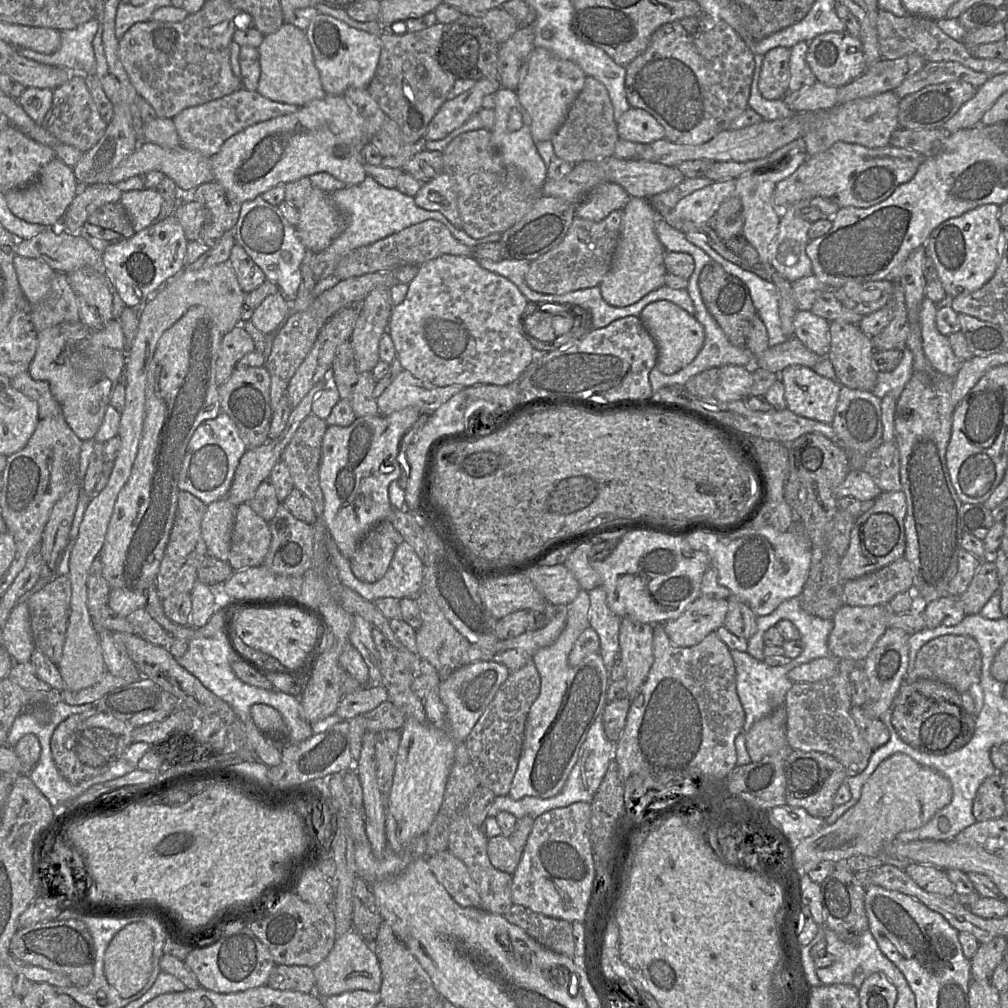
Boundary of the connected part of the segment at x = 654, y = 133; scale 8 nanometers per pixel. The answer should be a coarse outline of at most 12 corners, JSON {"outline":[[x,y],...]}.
{"outline":[[631,107],[617,122],[620,139],[643,145],[665,138],[661,124]]}

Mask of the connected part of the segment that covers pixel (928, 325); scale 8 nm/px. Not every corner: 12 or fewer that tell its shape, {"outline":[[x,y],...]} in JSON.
{"outline":[[936,304],[920,308],[922,347],[933,368],[955,377],[963,361],[936,327]]}

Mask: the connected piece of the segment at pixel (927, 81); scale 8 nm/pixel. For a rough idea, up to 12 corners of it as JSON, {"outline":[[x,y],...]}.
{"outline":[[927,62],[893,92],[903,99],[954,81],[978,89],[991,78],[958,62]]}

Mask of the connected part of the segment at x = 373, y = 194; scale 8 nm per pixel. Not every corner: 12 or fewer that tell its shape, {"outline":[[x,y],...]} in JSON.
{"outline":[[368,175],[329,195],[344,231],[324,251],[322,278],[351,250],[429,219],[469,247],[499,242],[472,238],[440,212]]}

